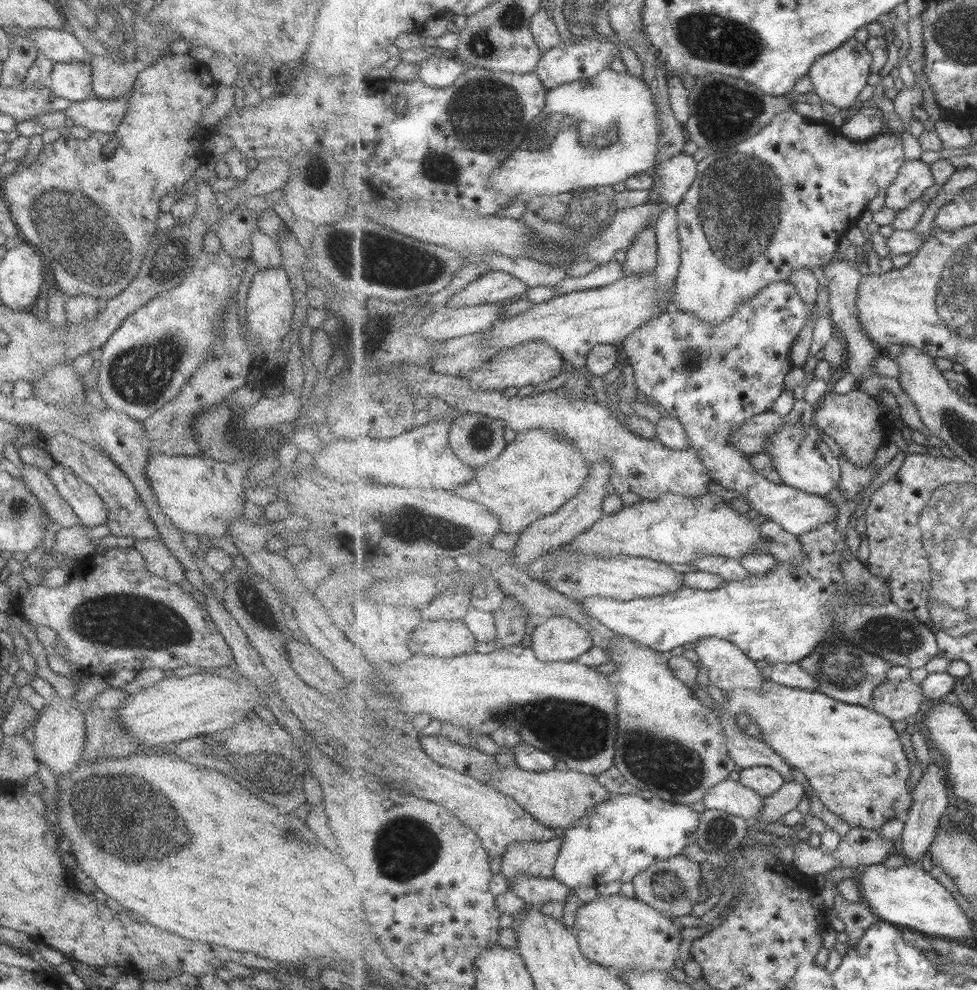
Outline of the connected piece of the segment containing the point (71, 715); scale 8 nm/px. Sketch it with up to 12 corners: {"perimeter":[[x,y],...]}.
{"perimeter":[[71,699],[47,701],[32,749],[54,775],[77,768],[85,738]]}

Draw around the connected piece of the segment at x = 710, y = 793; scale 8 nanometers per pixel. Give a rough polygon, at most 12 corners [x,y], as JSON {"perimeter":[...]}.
{"perimeter":[[736,776],[707,790],[706,809],[748,822],[759,818],[765,797]]}

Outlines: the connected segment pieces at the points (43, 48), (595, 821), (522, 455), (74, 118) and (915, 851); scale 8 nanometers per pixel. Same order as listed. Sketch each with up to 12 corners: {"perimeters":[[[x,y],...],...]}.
{"perimeters":[[[33,29],[38,54],[55,63],[89,63],[75,36]],[[617,794],[564,830],[568,887],[633,882],[697,841],[699,812]],[[547,429],[518,433],[453,490],[503,533],[558,512],[590,475]],[[131,92],[113,100],[90,95],[64,114],[90,134],[112,135]],[[935,760],[913,791],[900,852],[920,864],[949,808]]]}

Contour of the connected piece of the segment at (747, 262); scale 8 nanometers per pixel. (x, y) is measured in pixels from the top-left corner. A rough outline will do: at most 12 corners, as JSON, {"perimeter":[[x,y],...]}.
{"perimeter":[[792,108],[708,154],[673,309],[835,261],[903,142]]}

